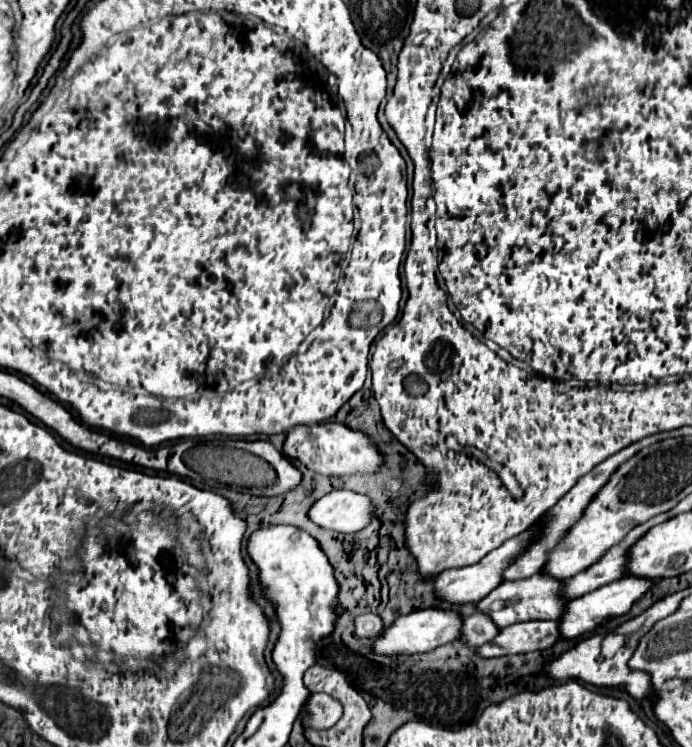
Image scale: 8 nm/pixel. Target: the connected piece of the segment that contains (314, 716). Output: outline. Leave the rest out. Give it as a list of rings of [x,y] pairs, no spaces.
[[[314,693],[308,703],[308,725],[316,729],[330,729],[342,717],[342,703],[326,693]]]

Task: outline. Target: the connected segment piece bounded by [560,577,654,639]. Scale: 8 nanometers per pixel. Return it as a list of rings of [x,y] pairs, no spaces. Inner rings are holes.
[[[622,577],[618,581],[612,581],[610,585],[602,585],[602,589],[594,589],[578,599],[572,599],[570,605],[566,605],[566,613],[562,613],[562,617],[560,617],[562,639],[576,639],[582,633],[596,629],[600,623],[628,613],[630,607],[652,587],[652,583],[654,581],[640,579],[640,577]]]

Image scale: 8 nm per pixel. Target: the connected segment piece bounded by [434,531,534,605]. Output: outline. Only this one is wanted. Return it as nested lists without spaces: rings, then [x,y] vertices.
[[[524,531],[522,535],[512,537],[506,543],[502,543],[498,549],[494,549],[490,555],[482,557],[478,563],[474,563],[470,567],[460,567],[460,569],[448,569],[448,571],[444,571],[434,581],[434,595],[436,595],[436,599],[440,599],[444,603],[450,603],[450,605],[466,605],[466,603],[480,601],[494,587],[498,587],[502,583],[502,569],[506,569],[514,561],[514,557],[528,545],[528,541],[532,537],[534,535],[530,531]]]

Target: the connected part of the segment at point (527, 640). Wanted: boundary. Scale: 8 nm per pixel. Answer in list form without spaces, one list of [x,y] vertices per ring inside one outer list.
[[[528,621],[528,623],[514,623],[488,641],[486,645],[476,649],[476,655],[490,659],[514,653],[528,653],[528,651],[542,651],[550,649],[558,635],[558,621]]]

